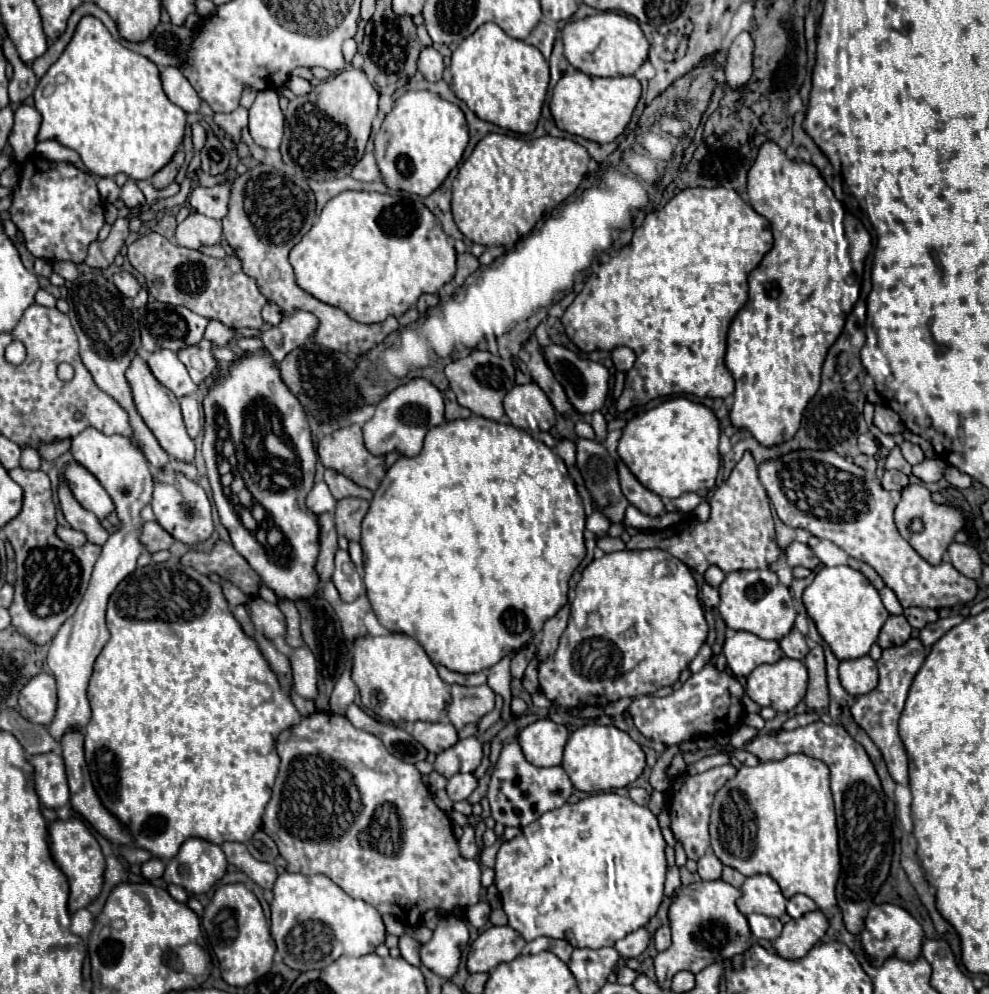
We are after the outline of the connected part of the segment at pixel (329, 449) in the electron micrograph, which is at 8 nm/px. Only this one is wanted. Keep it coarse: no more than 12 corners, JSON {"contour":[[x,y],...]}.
{"contour":[[358,424],[318,442],[324,468],[376,490],[384,458],[364,448]]}

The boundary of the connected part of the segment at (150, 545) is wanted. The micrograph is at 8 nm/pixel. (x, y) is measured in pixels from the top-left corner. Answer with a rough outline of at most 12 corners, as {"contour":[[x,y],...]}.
{"contour":[[144,522],[140,542],[150,554],[168,550],[174,538],[158,522]]}

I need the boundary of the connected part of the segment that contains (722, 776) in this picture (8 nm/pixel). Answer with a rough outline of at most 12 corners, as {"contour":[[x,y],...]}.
{"contour":[[732,764],[686,776],[668,798],[670,828],[690,860],[710,848],[714,794]]}

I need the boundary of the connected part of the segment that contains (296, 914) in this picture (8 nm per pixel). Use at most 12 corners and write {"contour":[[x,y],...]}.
{"contour":[[284,872],[270,932],[292,970],[384,944],[378,910]]}

